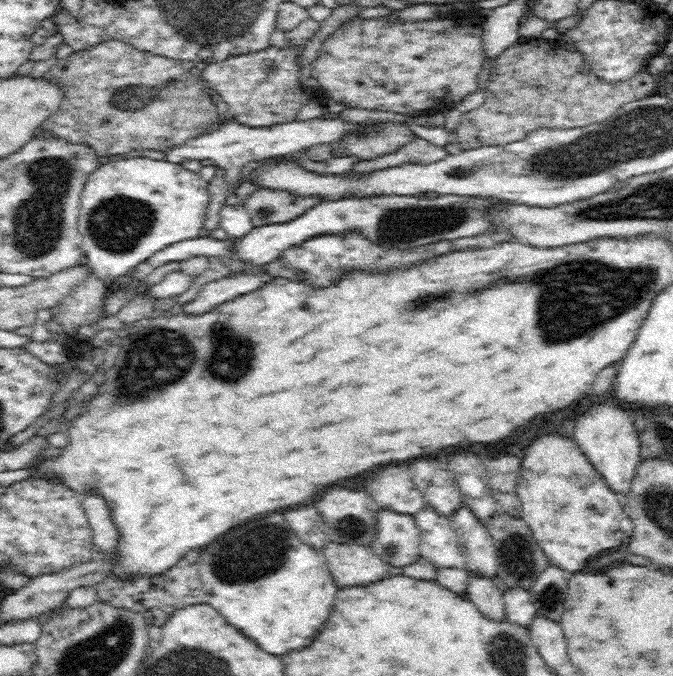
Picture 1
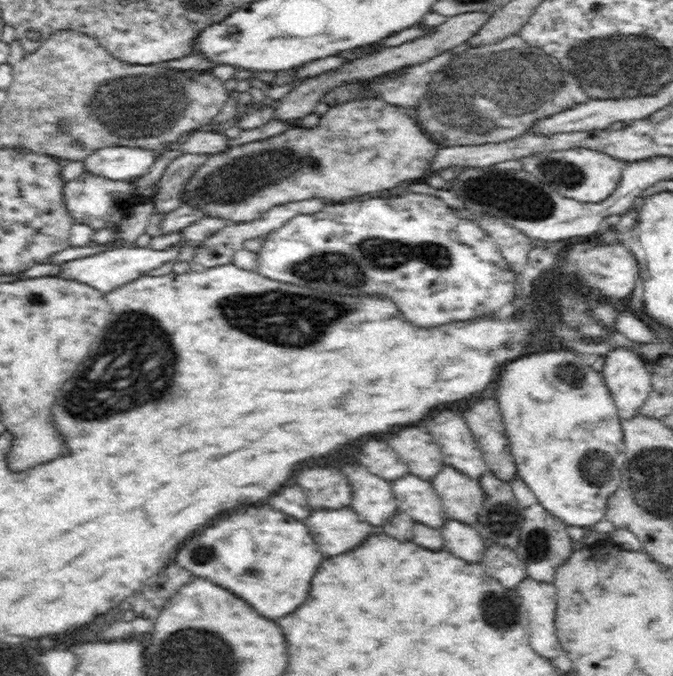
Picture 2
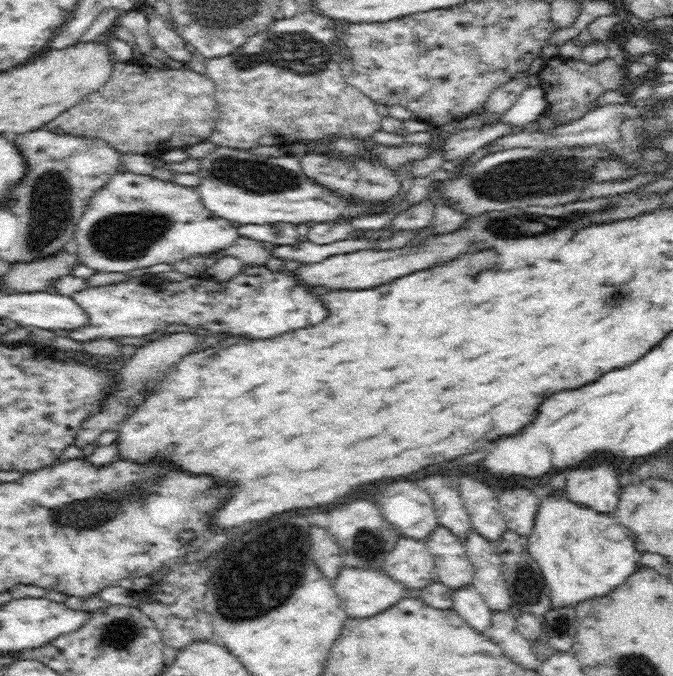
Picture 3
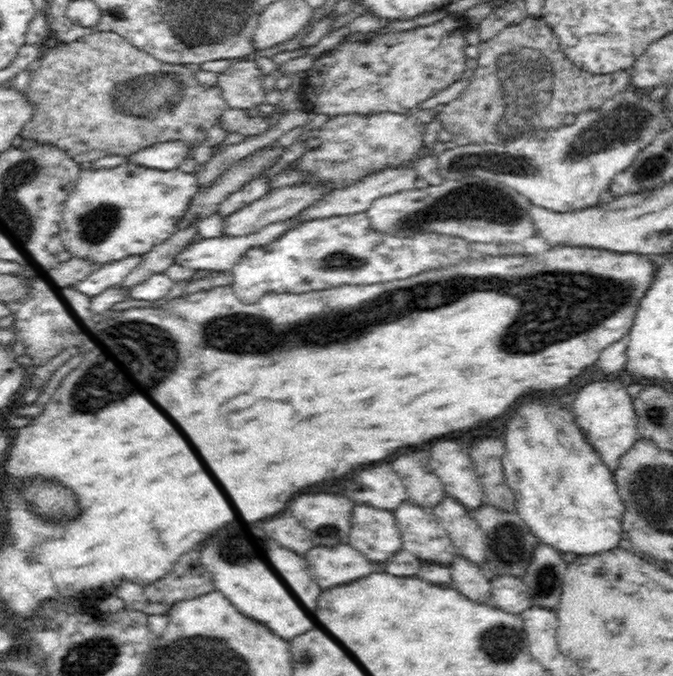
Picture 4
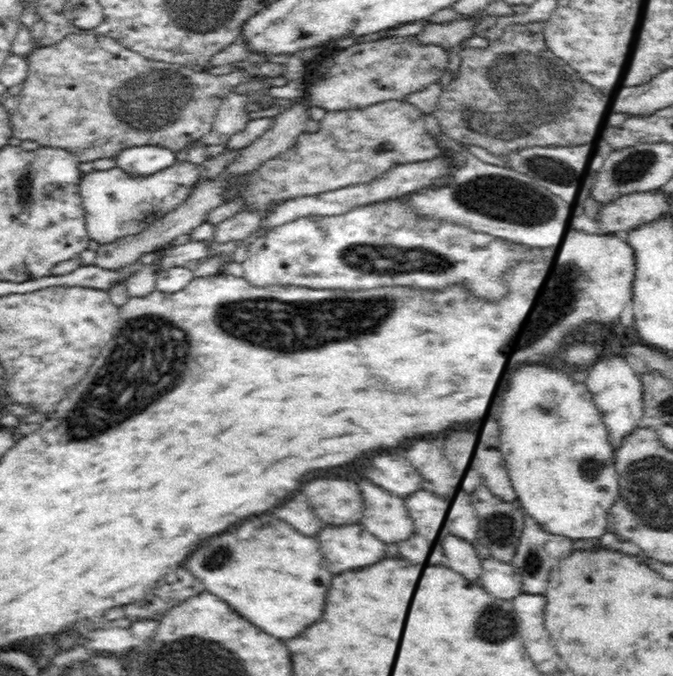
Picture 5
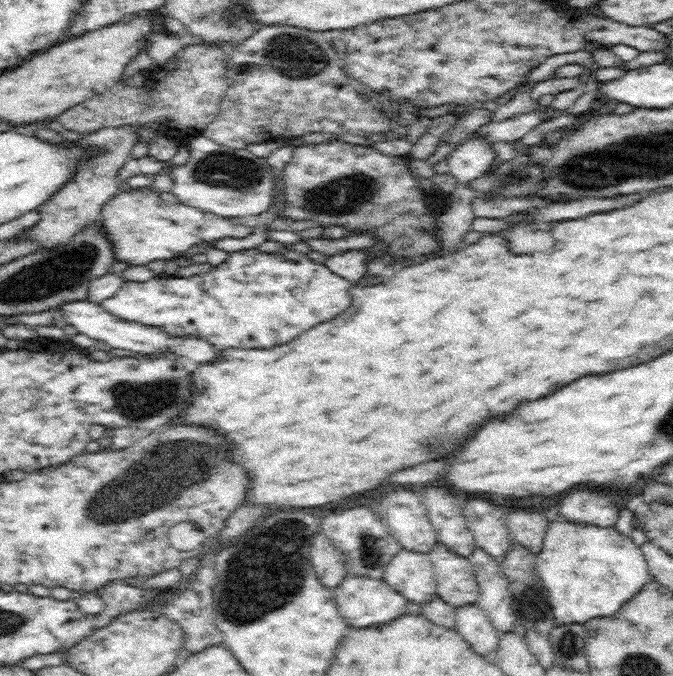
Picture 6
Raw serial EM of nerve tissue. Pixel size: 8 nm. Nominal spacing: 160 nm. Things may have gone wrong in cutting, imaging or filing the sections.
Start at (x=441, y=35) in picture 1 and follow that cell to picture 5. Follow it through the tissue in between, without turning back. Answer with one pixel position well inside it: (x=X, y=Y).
(x=390, y=70)

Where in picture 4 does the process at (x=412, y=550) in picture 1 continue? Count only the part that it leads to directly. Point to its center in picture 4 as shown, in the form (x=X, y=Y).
(x=375, y=535)

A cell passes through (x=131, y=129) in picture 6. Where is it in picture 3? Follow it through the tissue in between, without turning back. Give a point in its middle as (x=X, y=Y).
(x=66, y=171)

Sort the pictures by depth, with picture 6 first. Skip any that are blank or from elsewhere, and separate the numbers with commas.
6, 3, 1, 4, 5, 2

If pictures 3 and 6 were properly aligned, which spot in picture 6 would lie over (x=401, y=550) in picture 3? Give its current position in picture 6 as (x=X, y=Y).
(x=397, y=551)

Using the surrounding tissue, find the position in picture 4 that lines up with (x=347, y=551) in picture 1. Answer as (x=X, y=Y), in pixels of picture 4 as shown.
(x=335, y=563)

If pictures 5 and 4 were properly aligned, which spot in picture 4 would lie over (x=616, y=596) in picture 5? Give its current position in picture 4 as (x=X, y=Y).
(x=628, y=597)

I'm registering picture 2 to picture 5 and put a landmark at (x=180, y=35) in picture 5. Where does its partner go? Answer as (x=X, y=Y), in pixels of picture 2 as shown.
(x=181, y=34)

